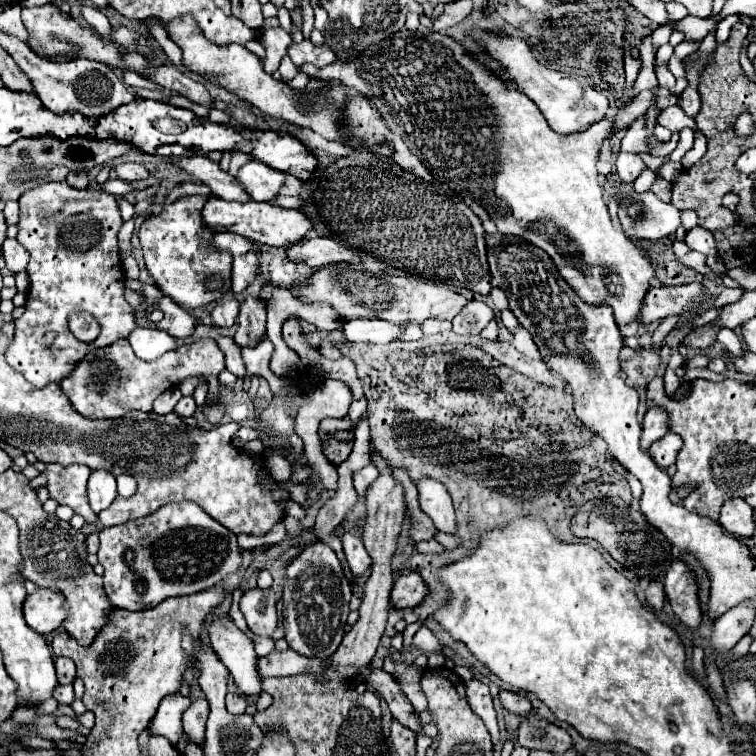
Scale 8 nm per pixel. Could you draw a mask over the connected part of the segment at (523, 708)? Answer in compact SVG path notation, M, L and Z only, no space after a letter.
M500 689L500 703L504 709L516 713L516 715L526 715L526 711L532 711L530 701L524 695L518 695L514 691L504 691Z

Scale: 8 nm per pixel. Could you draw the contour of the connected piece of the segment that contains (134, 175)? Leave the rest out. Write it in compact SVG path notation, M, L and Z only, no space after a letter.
M120 163L120 165L114 167L114 171L126 183L148 179L148 169L142 167L142 165L138 165L138 163Z

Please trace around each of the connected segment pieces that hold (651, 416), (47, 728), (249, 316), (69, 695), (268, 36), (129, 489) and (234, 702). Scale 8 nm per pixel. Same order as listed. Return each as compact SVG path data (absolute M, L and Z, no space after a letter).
M652 407L648 409L644 423L642 423L642 437L640 437L640 447L642 451L648 451L650 445L666 435L666 411Z
M40 715L38 721L36 721L36 729L38 729L38 733L40 733L44 739L70 739L70 737L76 735L74 731L60 729L60 727L54 723L54 715Z
M246 297L246 301L240 305L238 315L238 331L234 341L240 347L256 347L258 339L266 337L266 309L260 303L260 299Z
M58 685L58 687L54 689L54 699L56 699L60 705L70 705L70 701L74 701L72 685Z
M276 27L276 29L264 31L262 41L264 41L264 47L266 47L264 69L266 69L266 73L274 73L280 65L280 59L286 55L286 49L292 43L292 39L282 27Z
M118 475L116 481L118 481L118 495L130 497L136 491L136 481L130 475Z
M228 693L228 695L226 695L226 707L228 707L230 713L240 715L240 713L246 711L248 703L246 703L246 697L242 697L242 695L238 695L238 693Z

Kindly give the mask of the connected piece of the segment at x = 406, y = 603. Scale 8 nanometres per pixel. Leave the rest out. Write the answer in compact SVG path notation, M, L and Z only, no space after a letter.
M404 573L394 581L392 603L396 609L414 609L428 595L428 587L418 573Z

